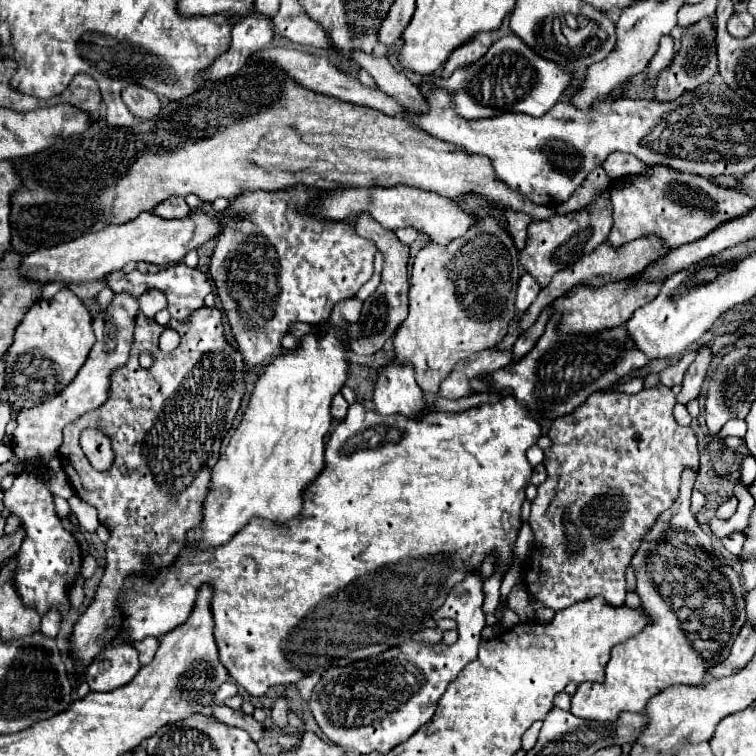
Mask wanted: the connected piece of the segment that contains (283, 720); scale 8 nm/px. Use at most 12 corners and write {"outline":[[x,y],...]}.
{"outline":[[277,697],[271,719],[279,729],[289,727],[285,697]]}

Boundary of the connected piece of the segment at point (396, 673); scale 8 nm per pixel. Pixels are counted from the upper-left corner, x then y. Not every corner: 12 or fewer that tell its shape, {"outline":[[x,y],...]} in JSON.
{"outline":[[481,573],[435,621],[457,643],[405,641],[327,669],[309,709],[329,741],[385,755],[431,721],[477,657]]}

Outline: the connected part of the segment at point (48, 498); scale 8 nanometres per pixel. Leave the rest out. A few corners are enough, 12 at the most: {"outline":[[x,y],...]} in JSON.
{"outline":[[21,471],[3,503],[27,527],[15,585],[45,615],[69,611],[79,543],[43,473]]}

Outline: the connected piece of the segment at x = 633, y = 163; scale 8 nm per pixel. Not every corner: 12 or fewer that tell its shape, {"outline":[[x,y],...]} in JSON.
{"outline":[[611,153],[605,173],[611,179],[637,175],[647,165],[629,153]]}

